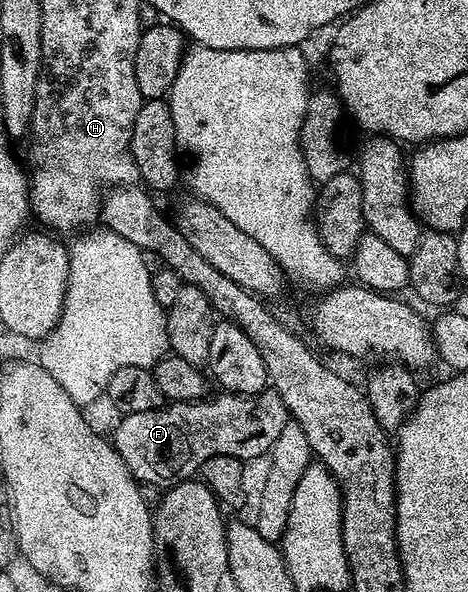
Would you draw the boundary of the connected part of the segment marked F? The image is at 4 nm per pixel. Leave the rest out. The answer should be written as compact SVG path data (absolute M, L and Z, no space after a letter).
M266 387L262 393L218 394L199 401L165 403L159 409L127 413L120 418L111 444L137 482L146 486L177 485L196 478L211 455L231 455L244 462L270 452L284 425L291 420L289 408L279 394L272 387Z

